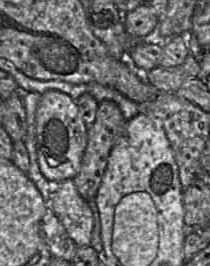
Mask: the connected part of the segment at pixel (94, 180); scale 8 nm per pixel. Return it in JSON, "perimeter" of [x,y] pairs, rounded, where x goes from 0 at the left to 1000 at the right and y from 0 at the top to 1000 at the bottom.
{"perimeter":[[[495,376],[471,387],[457,447],[419,474],[419,530],[386,632],[348,669],[376,726],[410,756],[452,748],[524,571],[590,500],[600,462],[605,451],[543,380]]]}

